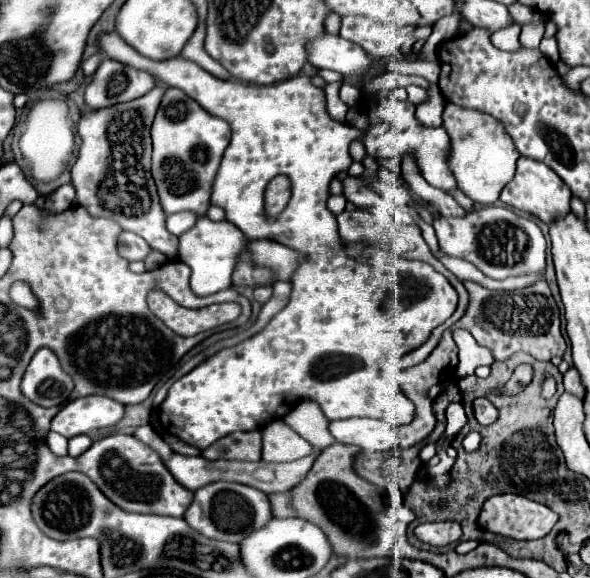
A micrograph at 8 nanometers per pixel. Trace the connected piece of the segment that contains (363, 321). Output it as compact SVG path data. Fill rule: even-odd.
M115 32L103 34L99 46L105 56L153 74L167 86L183 90L209 114L229 122L233 138L215 176L211 202L221 206L227 220L237 224L247 238L275 240L305 254L305 262L291 278L293 292L289 304L275 314L261 332L239 342L237 346L219 350L169 388L167 398L159 406L159 422L163 430L189 446L205 450L215 440L231 432L259 430L267 422L287 416L301 400L315 400L317 404L323 404L323 414L327 420L367 416L395 426L411 422L415 406L395 384L393 366L401 356L419 348L429 338L431 330L455 312L457 292L445 280L445 276L435 272L425 262L405 260L397 254L365 244L351 244L347 248L341 246L335 216L327 208L329 182L337 172L351 166L353 160L349 156L349 142L359 138L361 132L353 126L335 122L325 112L325 92L323 88L313 86L309 76L295 76L271 86L251 86L237 80L219 80L199 68L195 62L181 56L163 62L149 60L139 56ZM279 174L285 174L291 180L291 200L277 220L271 222L265 218L264 192L267 184Z

